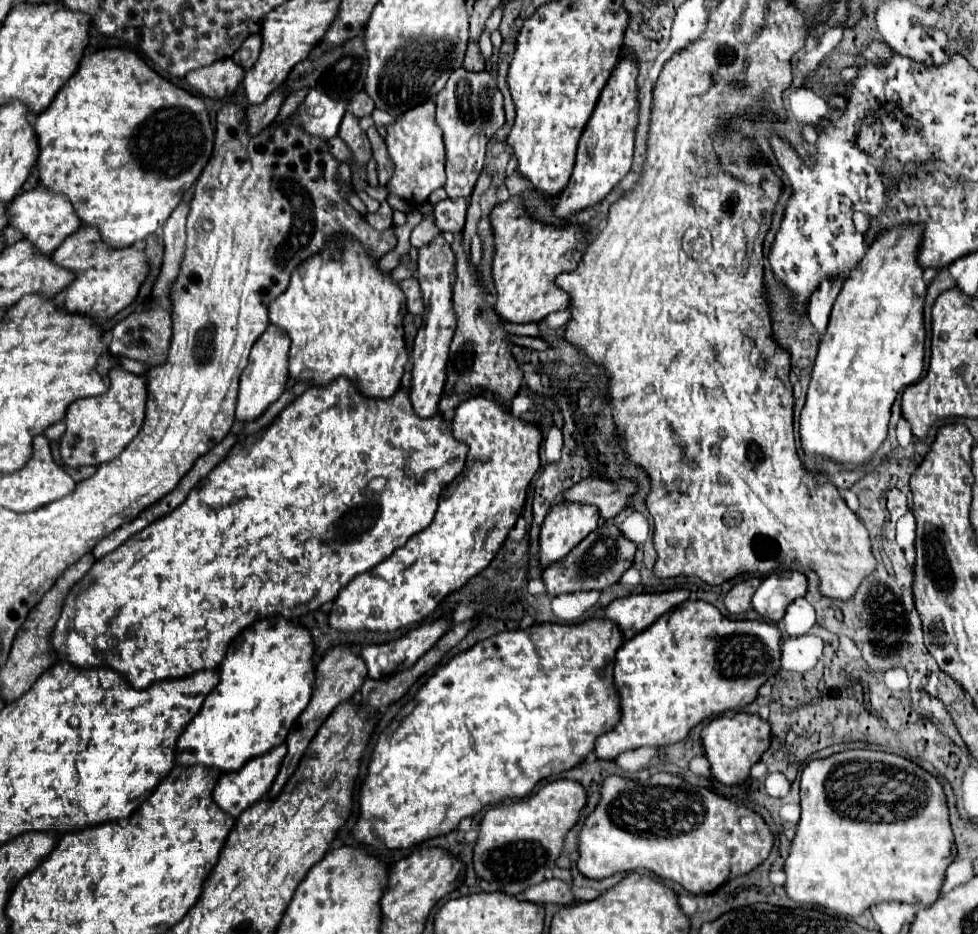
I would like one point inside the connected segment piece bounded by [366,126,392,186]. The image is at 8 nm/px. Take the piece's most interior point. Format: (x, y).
(383, 165)

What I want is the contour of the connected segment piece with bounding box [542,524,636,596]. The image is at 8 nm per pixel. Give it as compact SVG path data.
M602 524L592 534L588 534L566 558L546 568L542 580L546 584L546 592L550 596L572 594L572 592L590 592L604 590L620 580L620 576L632 566L636 554L636 544L626 540L616 526Z

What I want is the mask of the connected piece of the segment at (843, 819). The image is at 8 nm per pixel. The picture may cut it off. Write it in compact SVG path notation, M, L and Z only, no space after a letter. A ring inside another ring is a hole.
M838 752L806 764L800 780L800 806L802 816L790 846L790 854L784 862L784 890L788 898L818 904L846 916L860 916L866 908L878 902L908 902L928 906L938 898L944 882L944 870L954 860L956 846L942 786L924 768L888 752ZM842 758L856 758L868 766L860 772L842 776Z

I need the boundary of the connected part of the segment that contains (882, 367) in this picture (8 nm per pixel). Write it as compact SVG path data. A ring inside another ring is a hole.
M922 224L916 226L896 226L890 228L888 232L882 232L874 242L872 248L868 248L866 256L864 256L864 264L860 264L860 272L852 272L852 276L848 276L848 280L844 282L832 312L830 312L830 322L828 322L828 330L820 342L818 348L818 356L814 362L814 370L812 370L812 378L810 378L810 388L806 394L806 404L802 408L802 416L800 416L800 440L802 440L802 448L806 452L806 456L820 456L824 460L832 460L836 464L844 464L850 468L862 468L866 466L872 456L878 452L878 448L882 446L882 442L888 436L888 422L890 422L890 408L896 400L896 394L904 388L908 388L912 382L916 382L922 374L924 368L924 338L926 338L926 330L924 330L924 298L926 298L926 284L922 280L922 268L916 264L916 252L920 246L920 236L922 236Z

